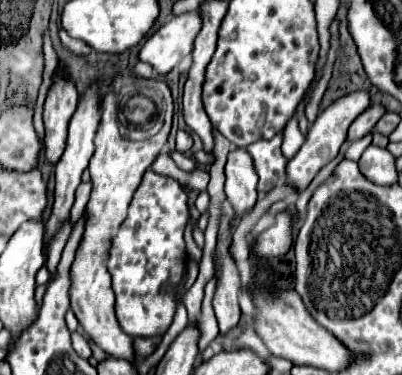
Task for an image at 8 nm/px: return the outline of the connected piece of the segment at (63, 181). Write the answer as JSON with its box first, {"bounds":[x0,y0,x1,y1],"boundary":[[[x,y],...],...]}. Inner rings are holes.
{"bounds":[44,87,100,257],"boundary":[[[90,87],[84,95],[84,99],[80,101],[76,113],[70,119],[68,125],[68,139],[66,139],[66,149],[56,165],[56,189],[54,189],[54,205],[52,205],[52,215],[46,223],[46,237],[44,237],[44,257],[48,257],[50,251],[50,243],[54,239],[54,235],[62,229],[64,221],[70,219],[70,209],[74,205],[74,193],[80,185],[80,177],[82,171],[88,167],[88,161],[94,153],[94,133],[96,133],[96,125],[98,125],[98,101],[100,101],[100,91],[96,87]]]}

